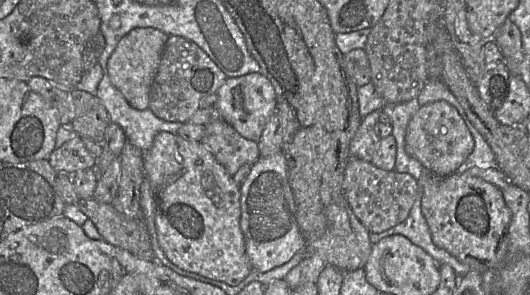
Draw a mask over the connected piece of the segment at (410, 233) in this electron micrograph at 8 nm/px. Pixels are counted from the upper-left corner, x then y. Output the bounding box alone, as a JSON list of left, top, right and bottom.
[370,183,469,278]

